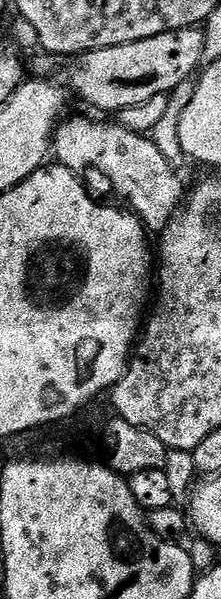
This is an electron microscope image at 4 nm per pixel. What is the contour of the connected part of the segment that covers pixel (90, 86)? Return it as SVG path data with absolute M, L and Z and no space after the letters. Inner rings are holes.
M183 28L142 42L110 46L85 52L75 61L72 84L88 104L104 112L119 114L130 106L142 106L150 98L170 94L182 82L192 80L204 64L204 28Z

